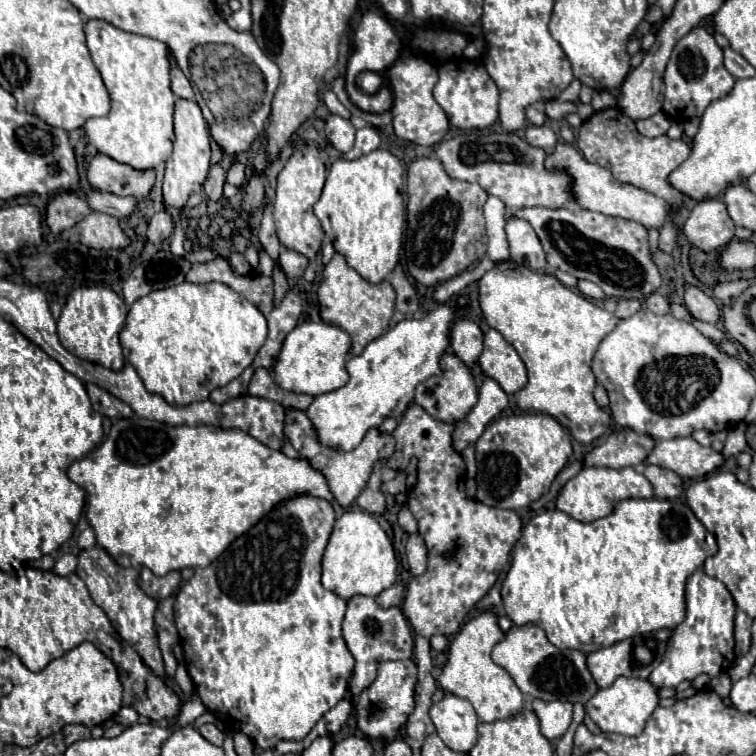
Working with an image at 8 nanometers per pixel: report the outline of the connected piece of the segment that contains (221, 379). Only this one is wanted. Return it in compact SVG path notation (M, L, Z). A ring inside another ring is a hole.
M182 282L142 296L130 306L126 328L120 334L126 360L136 368L144 386L152 394L160 394L170 404L190 404L206 400L214 388L226 386L238 378L254 360L260 346L266 342L266 318L246 298L236 294L222 282L192 284Z

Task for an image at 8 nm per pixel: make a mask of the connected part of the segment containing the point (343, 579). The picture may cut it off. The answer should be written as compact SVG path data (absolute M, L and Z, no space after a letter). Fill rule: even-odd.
M348 510L336 520L322 560L322 586L326 590L338 594L344 600L356 594L374 598L396 582L396 568L398 564L392 540L372 514Z

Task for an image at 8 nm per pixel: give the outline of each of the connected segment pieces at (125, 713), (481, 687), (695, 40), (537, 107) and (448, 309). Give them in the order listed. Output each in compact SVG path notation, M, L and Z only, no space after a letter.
M124 706L124 708L116 714L114 720L116 720L118 724L122 724L122 726L132 726L132 724L138 722L138 714L136 714L136 710L132 710L130 706Z
M486 612L472 618L450 642L448 662L438 678L438 684L444 692L450 692L458 698L466 698L472 702L480 722L496 722L514 718L524 708L524 694L512 682L512 676L492 660L494 644L504 638L504 632L496 624L496 616Z
M692 28L674 46L664 72L664 112L674 122L688 122L690 118L702 118L704 110L714 102L730 94L734 86L732 74L722 64L722 48L706 28Z
M536 102L536 104L528 106L526 116L528 116L528 120L530 120L532 124L542 126L542 124L544 124L544 120L546 120L546 114L544 114L544 102Z
M446 304L426 314L422 320L402 320L386 334L370 342L360 356L350 358L346 362L350 376L348 384L316 396L306 410L318 440L326 446L348 452L362 442L370 428L378 428L384 418L390 416L400 420L414 400L416 386L428 380L434 372L440 374L438 358L448 348L454 312L456 308Z

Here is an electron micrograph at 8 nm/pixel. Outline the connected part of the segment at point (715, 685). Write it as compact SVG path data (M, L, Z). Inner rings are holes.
M722 672L720 676L716 676L716 678L710 682L710 688L712 688L722 700L728 698L728 694L730 694L730 686L732 686L732 680L730 680L730 676L728 676L726 672Z

